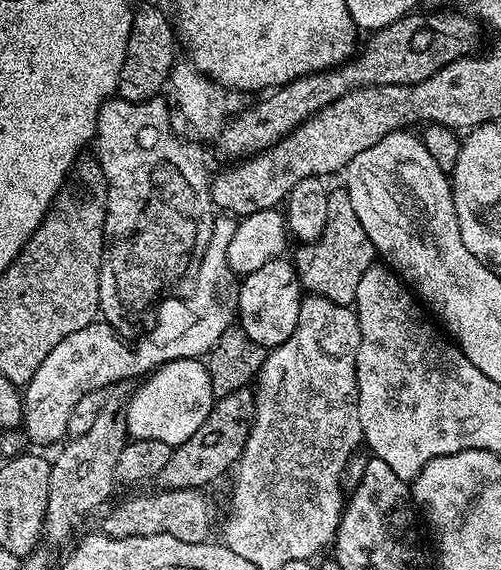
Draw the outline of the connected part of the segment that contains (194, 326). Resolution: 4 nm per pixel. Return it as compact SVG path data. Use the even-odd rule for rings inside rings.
M218 216L214 219L212 236L208 240L208 248L204 252L198 269L206 278L206 290L192 290L185 299L189 310L194 314L202 314L202 310L214 310L218 318L210 322L210 326L202 326L202 318L198 322L190 322L190 318L182 318L182 326L174 326L174 330L158 330L154 334L154 342L150 342L150 358L146 358L146 342L137 339L134 350L126 342L118 339L118 334L103 320L95 320L92 324L66 337L44 358L33 378L23 391L23 425L36 442L48 444L56 442L67 435L69 413L75 408L77 401L88 392L100 390L125 383L125 378L134 378L137 374L147 375L166 362L176 361L174 350L182 350L186 354L186 334L194 334L190 338L190 358L205 355L214 341L228 329L235 321L238 309L238 286L236 275L230 270L227 260L228 248L232 243L232 236L236 232L238 222L230 216ZM210 282L218 282L214 290L210 290Z

